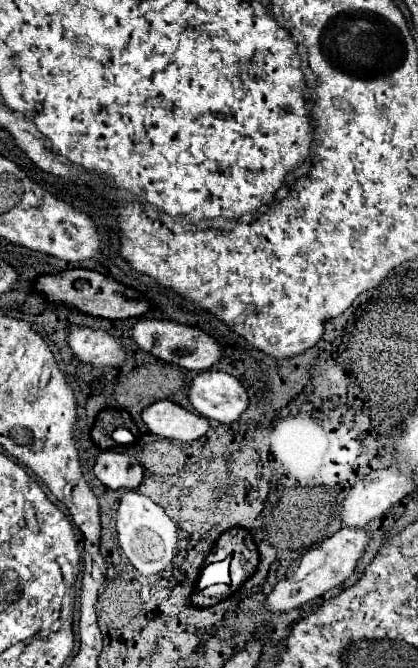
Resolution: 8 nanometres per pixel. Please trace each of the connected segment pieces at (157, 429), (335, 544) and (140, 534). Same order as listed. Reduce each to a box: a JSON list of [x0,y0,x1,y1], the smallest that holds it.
[[141,401,209,441],[265,527,371,613],[117,489,179,575]]

